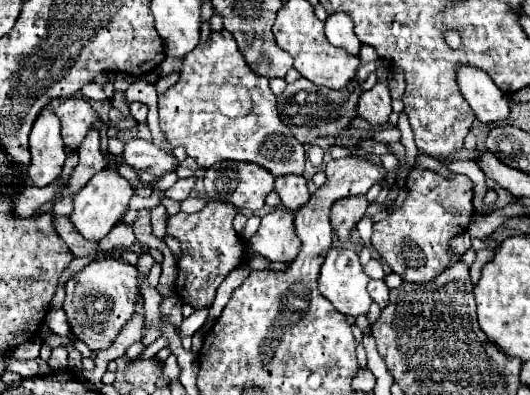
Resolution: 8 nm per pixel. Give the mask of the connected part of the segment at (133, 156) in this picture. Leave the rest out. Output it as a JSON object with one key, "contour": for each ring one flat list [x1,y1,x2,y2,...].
{"contour":[[132,139,130,143,126,143,124,153,120,157,112,155,108,149,104,151,104,155,114,165,126,163,132,169,136,169,136,173,146,171,156,177,176,169,176,157,172,153,166,153,152,141,144,141,144,139]]}

